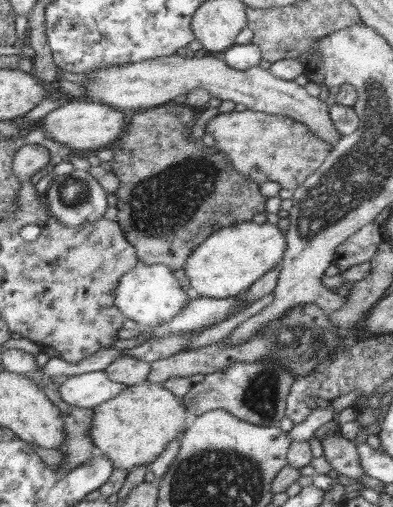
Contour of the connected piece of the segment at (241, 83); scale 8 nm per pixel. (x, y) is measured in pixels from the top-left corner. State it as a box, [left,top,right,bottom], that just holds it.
[83,52,342,146]

